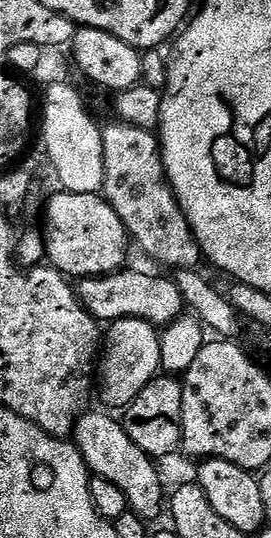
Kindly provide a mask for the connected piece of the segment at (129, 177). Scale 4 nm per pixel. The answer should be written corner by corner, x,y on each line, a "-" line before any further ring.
116,121
105,123
103,137
103,165
105,166
104,198
115,209
115,213
123,221
130,240
143,247
147,254
161,263
173,266
173,269
197,269
203,263
201,245
193,236
191,225
179,205
173,192
173,186
165,172
165,162
161,156
161,145
158,136
152,131
137,127
134,123

